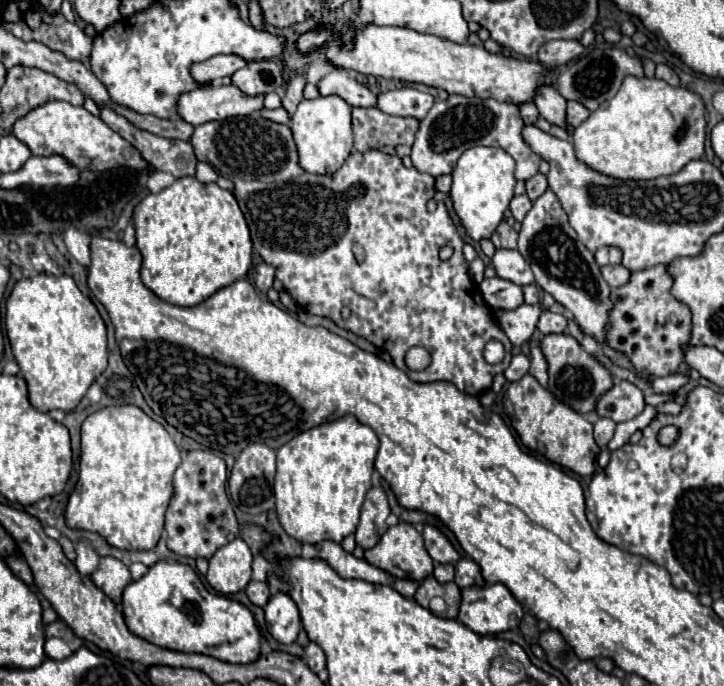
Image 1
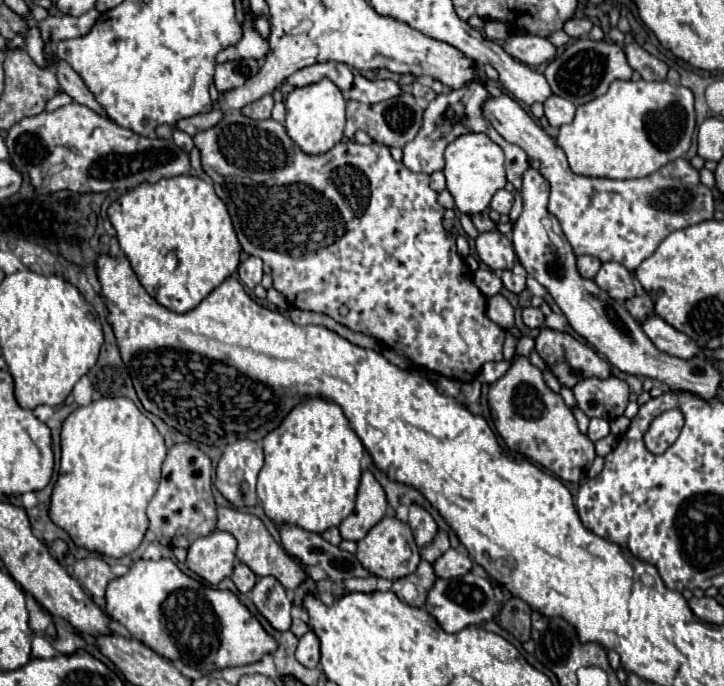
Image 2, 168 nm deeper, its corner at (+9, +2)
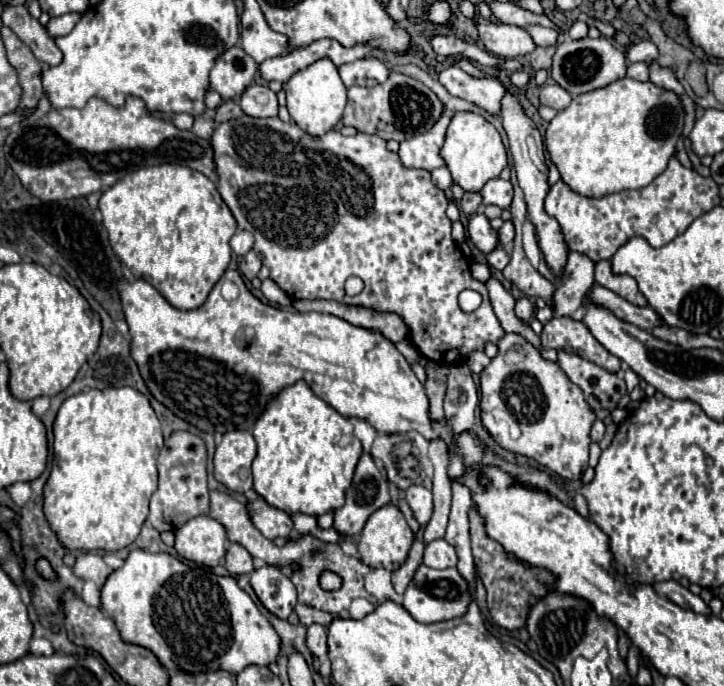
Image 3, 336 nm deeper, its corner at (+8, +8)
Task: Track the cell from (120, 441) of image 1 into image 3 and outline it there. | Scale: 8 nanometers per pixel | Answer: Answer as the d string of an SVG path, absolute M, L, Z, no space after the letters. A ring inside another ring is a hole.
M130 388L84 390L66 398L56 414L54 426L54 466L44 484L44 516L66 550L106 550L116 552L136 540L148 516L148 500L156 490L156 456L164 446L160 420L148 398Z

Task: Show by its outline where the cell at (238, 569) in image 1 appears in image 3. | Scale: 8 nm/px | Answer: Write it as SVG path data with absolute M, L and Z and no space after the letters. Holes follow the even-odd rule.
M196 516L174 532L174 548L182 558L204 566L216 566L224 554L226 530L210 516Z

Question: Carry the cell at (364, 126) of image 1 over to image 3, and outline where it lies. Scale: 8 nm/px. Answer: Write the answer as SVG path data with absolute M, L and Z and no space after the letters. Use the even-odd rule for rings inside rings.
M390 72L388 80L380 86L352 86L348 88L348 104L342 116L344 126L352 126L364 134L376 134L384 140L408 140L416 134L428 132L444 112L444 104L438 96L424 86L420 80L404 76L400 72Z

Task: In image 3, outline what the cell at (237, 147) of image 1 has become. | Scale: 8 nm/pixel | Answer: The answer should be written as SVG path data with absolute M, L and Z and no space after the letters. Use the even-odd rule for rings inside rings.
M244 114L236 120L220 124L214 130L210 142L212 142L212 148L214 148L214 160L216 160L216 172L218 172L218 192L220 192L222 200L232 210L232 214L238 222L238 228L240 230L250 230L254 234L256 254L260 254L262 264L270 268L270 278L292 300L298 300L298 298L326 298L326 300L336 300L336 302L344 302L344 304L352 304L352 306L366 306L366 308L374 308L374 310L382 310L382 312L396 312L398 316L402 316L402 320L410 328L412 344L420 350L420 354L424 358L432 360L438 366L460 364L460 362L466 360L466 356L472 350L484 350L486 342L496 342L504 336L504 330L502 330L502 326L500 326L500 322L498 322L498 318L496 318L496 314L490 306L486 286L470 276L470 264L468 264L468 260L464 258L464 254L458 250L456 242L450 236L452 222L446 216L448 200L446 200L444 192L438 190L430 182L430 172L404 168L398 154L390 152L386 148L386 140L382 140L380 136L370 136L370 134L342 136L338 130L328 130L328 134L324 134L324 136L310 136L308 132L300 130L300 126L296 126L294 122L286 124L280 118L252 118L252 116ZM350 276L360 276L364 280L364 290L358 296L346 296L346 292L344 292L344 282ZM466 288L472 288L472 290L482 294L482 304L478 308L480 310L478 314L474 314L474 312L466 314L458 306L458 294Z

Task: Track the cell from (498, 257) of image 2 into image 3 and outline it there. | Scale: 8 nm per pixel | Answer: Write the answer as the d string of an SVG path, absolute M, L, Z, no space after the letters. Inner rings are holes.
M476 212L470 216L466 230L468 230L468 236L474 242L474 246L478 250L482 250L484 254L492 252L498 246L496 230L490 226L490 220L482 212Z

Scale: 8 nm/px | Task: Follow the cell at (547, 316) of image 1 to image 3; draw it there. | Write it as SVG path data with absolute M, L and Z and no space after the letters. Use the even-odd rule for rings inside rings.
M520 298L520 300L516 300L514 312L516 312L516 316L518 316L522 322L528 322L530 318L534 318L536 308L534 308L534 304L532 304L528 298Z

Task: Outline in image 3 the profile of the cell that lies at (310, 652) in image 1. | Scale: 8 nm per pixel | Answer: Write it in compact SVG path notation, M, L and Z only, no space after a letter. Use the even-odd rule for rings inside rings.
M320 624L308 626L308 638L306 638L306 644L308 644L310 652L312 652L314 656L318 656L319 661L324 658L324 656L328 658L327 636L327 629L324 628L324 626L320 626Z

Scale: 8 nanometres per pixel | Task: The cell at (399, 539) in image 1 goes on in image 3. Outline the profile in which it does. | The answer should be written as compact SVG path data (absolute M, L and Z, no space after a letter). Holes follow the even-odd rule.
M386 504L368 518L364 530L360 532L360 538L358 538L360 560L364 564L368 564L370 568L386 568L392 572L404 564L412 542L414 542L414 534L410 530L410 526L406 524L402 512L394 504Z

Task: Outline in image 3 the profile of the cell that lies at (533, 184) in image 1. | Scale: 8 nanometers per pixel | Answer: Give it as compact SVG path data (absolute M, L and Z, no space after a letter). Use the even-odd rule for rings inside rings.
M504 222L502 228L498 230L498 242L500 242L500 246L512 242L512 238L514 238L514 224L512 222Z

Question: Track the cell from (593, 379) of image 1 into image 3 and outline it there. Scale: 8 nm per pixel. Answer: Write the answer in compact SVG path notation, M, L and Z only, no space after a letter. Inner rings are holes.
M568 316L564 318L552 318L544 324L544 330L540 334L542 346L546 350L566 350L570 354L578 354L604 370L616 374L620 370L620 360L612 356L596 338L592 332L584 326L584 322L576 322Z

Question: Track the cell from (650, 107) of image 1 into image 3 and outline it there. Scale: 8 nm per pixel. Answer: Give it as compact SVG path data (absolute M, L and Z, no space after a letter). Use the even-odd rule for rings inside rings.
M622 78L604 88L576 96L570 106L558 112L548 124L544 142L550 154L550 162L558 168L562 182L566 182L580 196L602 198L620 190L644 188L658 174L662 174L668 160L676 152L676 142L682 134L682 126L684 108L674 92L662 90L652 82Z

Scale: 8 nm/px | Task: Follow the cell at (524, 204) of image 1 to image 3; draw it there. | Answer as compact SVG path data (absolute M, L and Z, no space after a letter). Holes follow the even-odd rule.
M492 178L484 184L480 194L482 194L482 204L484 206L494 204L494 206L500 206L500 208L510 208L512 184L508 180L502 180L502 178Z

